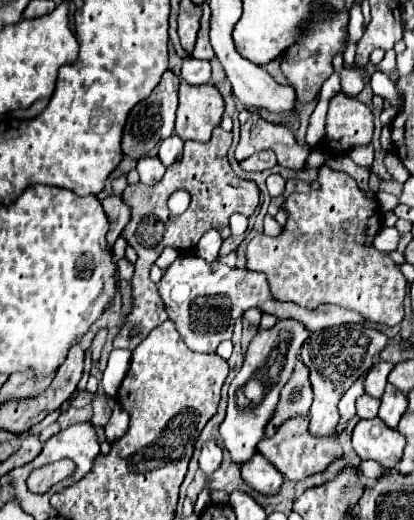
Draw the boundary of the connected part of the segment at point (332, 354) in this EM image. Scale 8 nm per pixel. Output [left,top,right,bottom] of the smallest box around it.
[301,324,387,436]

